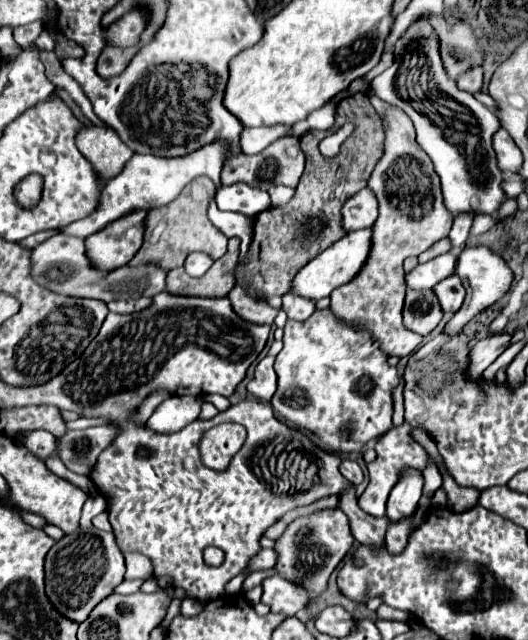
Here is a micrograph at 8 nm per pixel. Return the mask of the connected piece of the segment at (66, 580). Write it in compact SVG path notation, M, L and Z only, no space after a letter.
M82 531L64 535L46 555L46 595L50 603L70 617L74 623L82 623L90 611L106 599L124 581L124 557L114 541L112 533Z

